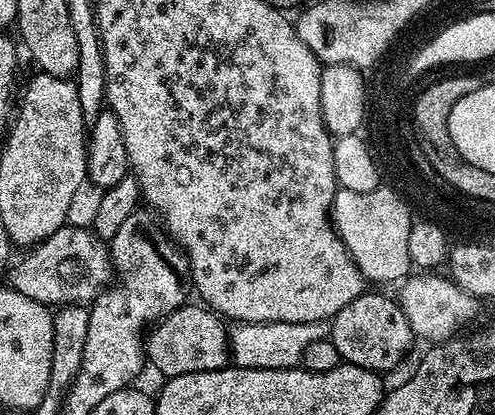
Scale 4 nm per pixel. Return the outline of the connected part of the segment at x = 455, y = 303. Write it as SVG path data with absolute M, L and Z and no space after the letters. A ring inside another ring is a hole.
M424 272L419 275L421 278L409 276L404 279L399 287L400 294L398 293L400 308L410 324L413 335L417 339L425 338L425 343L428 344L439 344L448 341L449 338L457 337L465 329L463 326L475 316L476 306L478 306L478 299L473 294L467 294L462 288L458 288L451 277L439 278L438 275L439 273L436 272Z

